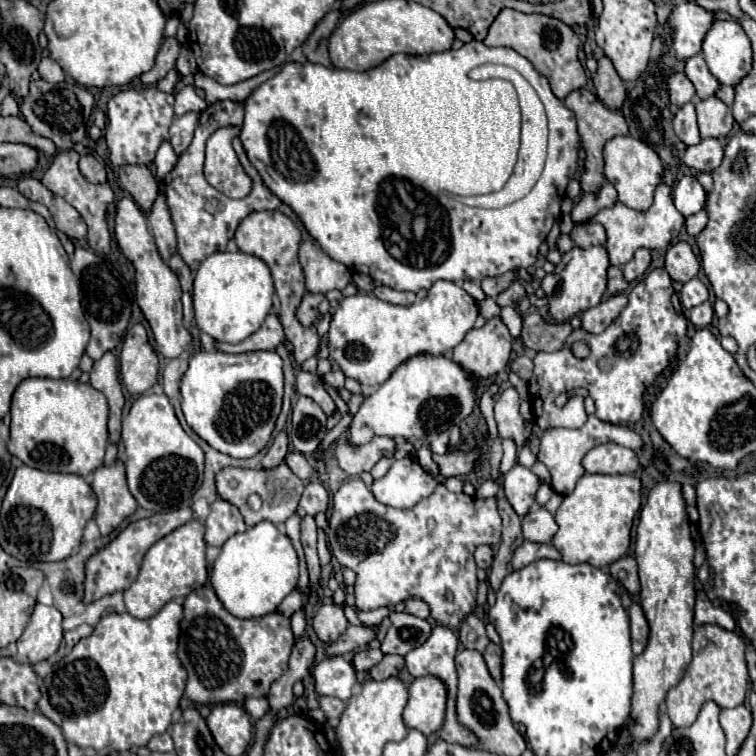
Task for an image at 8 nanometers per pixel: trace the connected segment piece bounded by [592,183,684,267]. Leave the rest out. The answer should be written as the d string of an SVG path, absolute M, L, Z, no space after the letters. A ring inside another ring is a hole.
M660 183L656 187L654 193L654 203L650 211L636 211L630 209L622 203L616 203L610 209L604 209L602 213L598 213L592 221L600 221L606 225L606 233L608 233L608 241L606 241L606 251L608 251L608 259L610 265L626 265L634 251L644 247L644 249L664 249L670 245L670 241L680 233L682 225L684 225L684 217L682 213L674 207L672 195L670 195L670 187L666 183Z

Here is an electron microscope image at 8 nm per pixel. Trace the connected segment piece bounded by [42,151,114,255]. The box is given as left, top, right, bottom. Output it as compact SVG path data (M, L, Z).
M62 151L62 153L56 153L52 165L48 167L48 171L44 173L42 177L42 183L44 187L48 187L52 193L64 197L80 215L82 219L86 221L88 225L88 245L92 251L100 251L100 253L110 253L112 249L112 237L110 237L110 229L108 229L108 221L106 221L106 215L108 215L108 207L110 203L114 201L114 191L110 189L110 185L94 185L90 183L78 169L78 159L80 155L76 151Z

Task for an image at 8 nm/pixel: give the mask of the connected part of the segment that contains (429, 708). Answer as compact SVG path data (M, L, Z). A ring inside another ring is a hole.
M426 675L414 679L408 691L410 699L404 709L404 723L430 737L444 725L448 699L446 685L438 677Z

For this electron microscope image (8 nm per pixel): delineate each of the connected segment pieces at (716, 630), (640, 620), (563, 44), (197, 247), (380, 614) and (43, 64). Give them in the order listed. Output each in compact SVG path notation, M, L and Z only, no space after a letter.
M700 625L694 629L692 661L688 663L682 679L666 693L664 707L674 727L688 727L694 723L706 701L716 701L720 707L742 705L748 687L750 677L744 657L744 639L738 633L716 625Z
M632 603L632 607L628 609L628 615L630 615L630 629L632 629L632 651L634 651L634 655L640 655L646 649L648 637L650 637L648 621L638 603Z
M502 9L494 23L490 25L490 31L484 39L484 45L488 47L510 47L518 51L522 57L526 57L534 69L540 75L546 75L552 87L552 93L558 99L564 99L568 93L582 89L586 85L586 73L584 67L578 61L578 45L580 39L572 31L570 25L564 25L564 21L548 17L544 13L520 13L516 9Z
M218 101L208 105L206 111L200 113L200 125L196 127L194 139L190 143L190 147L178 157L176 167L164 177L162 181L162 189L166 193L166 203L170 207L172 213L172 221L176 227L176 239L178 239L178 253L182 255L182 259L188 263L188 267L192 269L192 273L198 271L198 265L212 255L214 251L224 251L228 239L234 235L238 223L254 213L254 211L266 211L266 209L276 209L282 201L270 193L270 189L262 183L260 175L250 169L248 175L252 179L252 191L248 193L248 197L242 199L230 199L224 193L220 193L218 189L214 189L202 173L204 167L204 145L208 141L208 137L212 135L212 131L216 127L238 127L244 119L244 107L242 103L234 103L234 101Z
M381 607L373 611L357 611L359 620L366 626L379 625L382 620L389 617L390 610L387 607Z
M46 57L46 59L40 61L38 71L40 71L40 77L42 77L44 81L48 81L48 83L60 83L60 81L66 79L62 67L60 67L56 61L52 61L50 57Z

